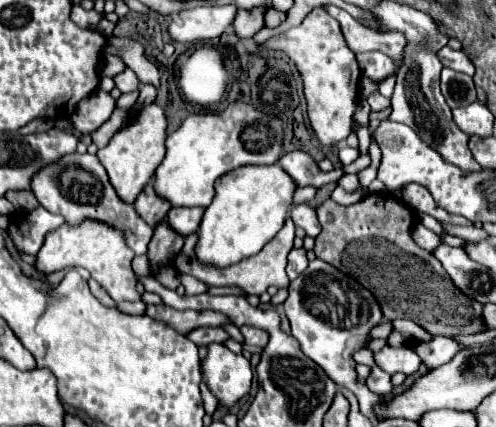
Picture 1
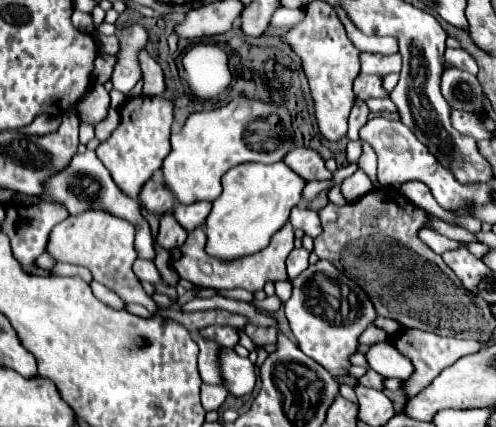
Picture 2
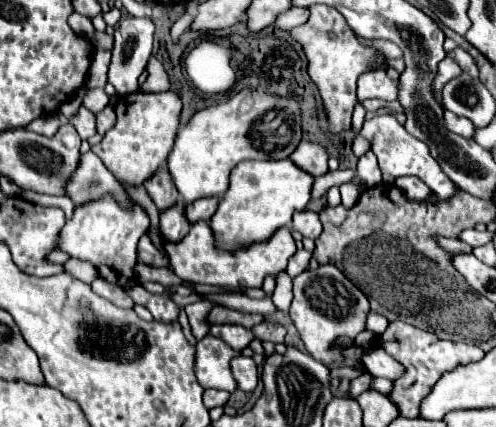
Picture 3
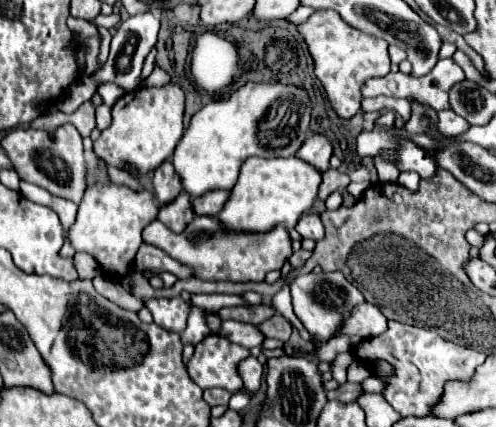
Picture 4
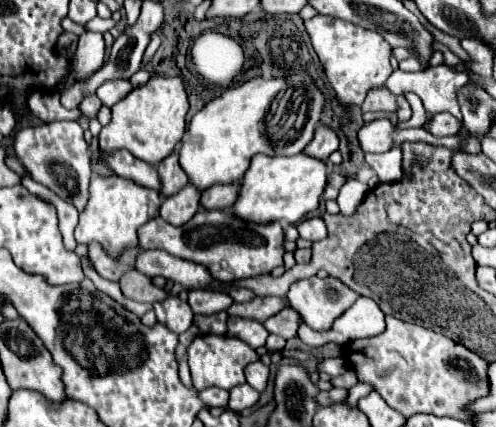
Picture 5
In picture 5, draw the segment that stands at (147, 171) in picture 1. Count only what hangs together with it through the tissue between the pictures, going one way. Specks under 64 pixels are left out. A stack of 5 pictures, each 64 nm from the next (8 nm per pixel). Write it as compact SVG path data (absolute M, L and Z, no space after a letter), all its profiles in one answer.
M152 76L144 86L134 88L126 98L112 106L112 120L98 136L98 148L104 148L104 152L128 150L138 160L158 164L170 156L176 144L182 140L186 130L186 112L188 98L182 80L170 76Z

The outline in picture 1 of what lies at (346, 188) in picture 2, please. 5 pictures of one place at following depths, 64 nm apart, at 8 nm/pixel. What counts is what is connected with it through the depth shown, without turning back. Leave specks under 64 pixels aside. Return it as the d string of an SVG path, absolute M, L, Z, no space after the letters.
M345 174L338 180L337 184L348 192L354 192L360 188L357 174Z

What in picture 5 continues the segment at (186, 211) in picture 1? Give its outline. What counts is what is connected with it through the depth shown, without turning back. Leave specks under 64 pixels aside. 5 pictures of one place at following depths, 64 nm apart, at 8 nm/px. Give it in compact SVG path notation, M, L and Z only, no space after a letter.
M216 184L200 196L200 206L206 210L228 210L238 194L238 184Z

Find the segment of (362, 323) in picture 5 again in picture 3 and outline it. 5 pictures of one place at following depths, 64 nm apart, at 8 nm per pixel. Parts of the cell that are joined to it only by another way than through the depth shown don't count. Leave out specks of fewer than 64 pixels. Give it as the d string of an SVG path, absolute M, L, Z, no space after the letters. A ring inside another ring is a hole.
M286 271L281 272L276 277L276 286L272 294L272 301L278 310L288 313L292 299L292 278ZM370 310L368 320L366 320L366 328L368 328L368 330L372 330L372 332L376 332L376 334L384 334L386 328L388 328L388 324L390 324L390 322L384 320L384 316L380 316L380 314L376 314L376 312Z

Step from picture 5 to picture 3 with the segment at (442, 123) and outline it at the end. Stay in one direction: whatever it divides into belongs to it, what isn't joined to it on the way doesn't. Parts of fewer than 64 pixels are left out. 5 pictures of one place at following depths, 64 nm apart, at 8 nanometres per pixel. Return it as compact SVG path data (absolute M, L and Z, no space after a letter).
M446 110L444 112L444 120L446 120L446 126L448 126L450 132L456 132L456 134L460 134L464 138L472 138L474 132L476 132L476 126L464 116L456 116L456 114Z

